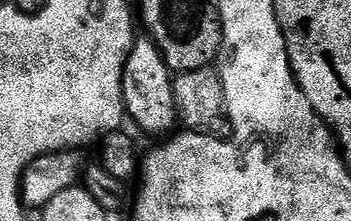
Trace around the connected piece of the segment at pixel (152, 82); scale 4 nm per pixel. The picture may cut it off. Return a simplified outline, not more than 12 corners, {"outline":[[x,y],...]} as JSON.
{"outline":[[134,39],[125,110],[149,136],[178,123],[173,76],[156,42]]}

